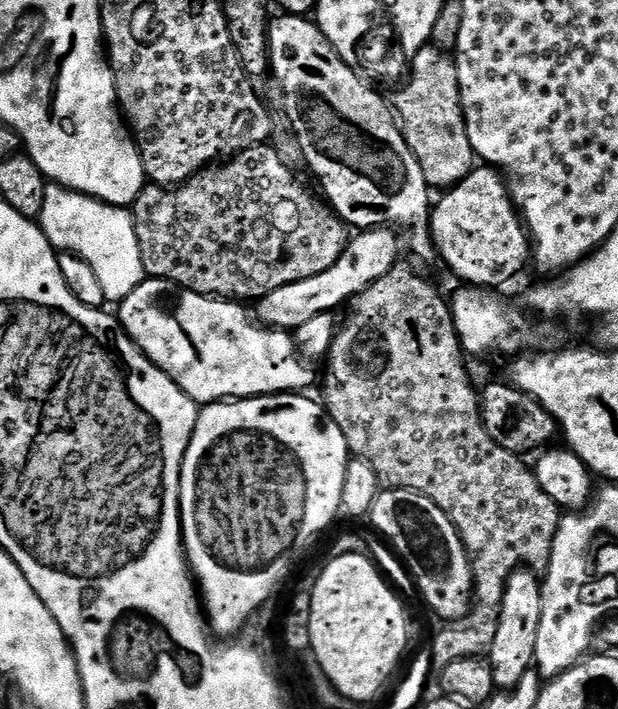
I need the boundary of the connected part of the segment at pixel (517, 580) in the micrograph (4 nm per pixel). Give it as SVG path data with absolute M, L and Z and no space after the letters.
M523 566L508 576L508 582L504 586L504 598L500 603L498 634L494 634L494 646L486 657L492 666L497 689L516 688L518 682L522 682L522 678L533 671L536 658L534 642L538 642L538 622L542 622L541 587L541 577Z

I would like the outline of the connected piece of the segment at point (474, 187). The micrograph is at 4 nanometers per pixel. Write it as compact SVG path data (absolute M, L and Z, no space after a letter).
M476 166L465 180L455 188L445 191L440 201L435 201L430 212L430 235L436 246L439 259L448 263L448 268L454 275L468 286L479 286L489 290L495 289L495 284L504 284L512 280L527 265L530 260L530 237L524 226L523 219L512 197L508 195L505 177L491 166Z

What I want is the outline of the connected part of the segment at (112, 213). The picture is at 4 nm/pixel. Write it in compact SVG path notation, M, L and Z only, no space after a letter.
M52 182L45 187L38 223L57 253L71 252L82 258L82 262L89 263L102 285L105 301L125 300L146 279L136 222L128 208L115 208L112 204Z

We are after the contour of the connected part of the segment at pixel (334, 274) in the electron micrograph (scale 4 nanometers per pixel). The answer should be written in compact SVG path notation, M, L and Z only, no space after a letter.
M388 226L357 231L344 247L344 253L340 255L338 262L330 266L330 270L322 270L322 274L314 274L314 278L302 278L302 282L275 288L259 297L260 323L269 328L295 330L318 314L335 313L340 303L343 305L351 301L352 297L378 282L378 278L385 276L391 268L397 267L396 255L400 252L400 244L396 241L395 234L397 235Z

